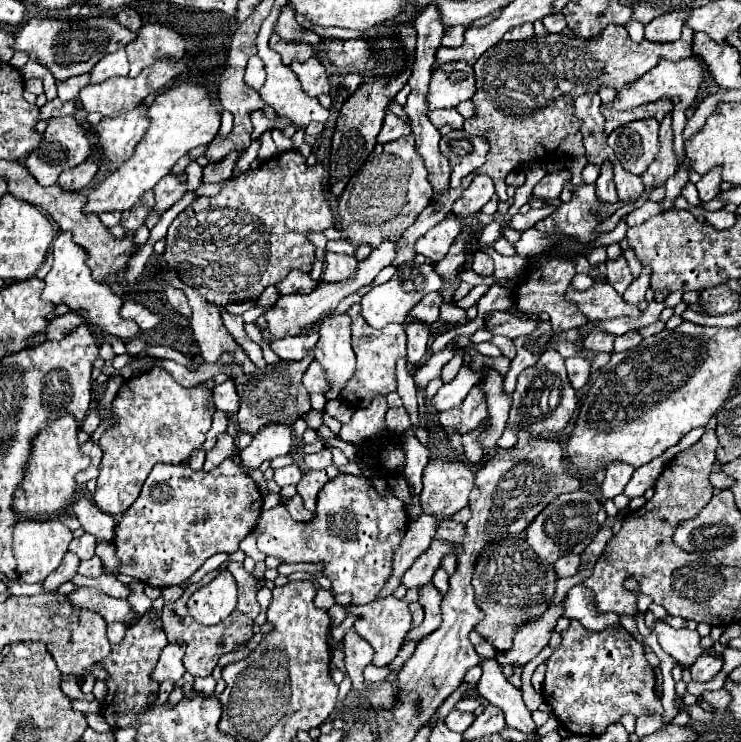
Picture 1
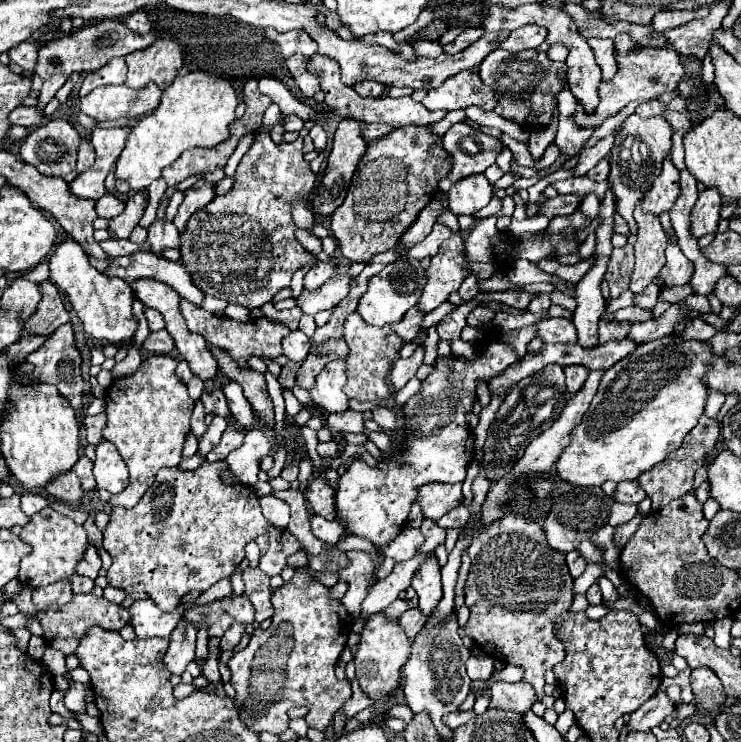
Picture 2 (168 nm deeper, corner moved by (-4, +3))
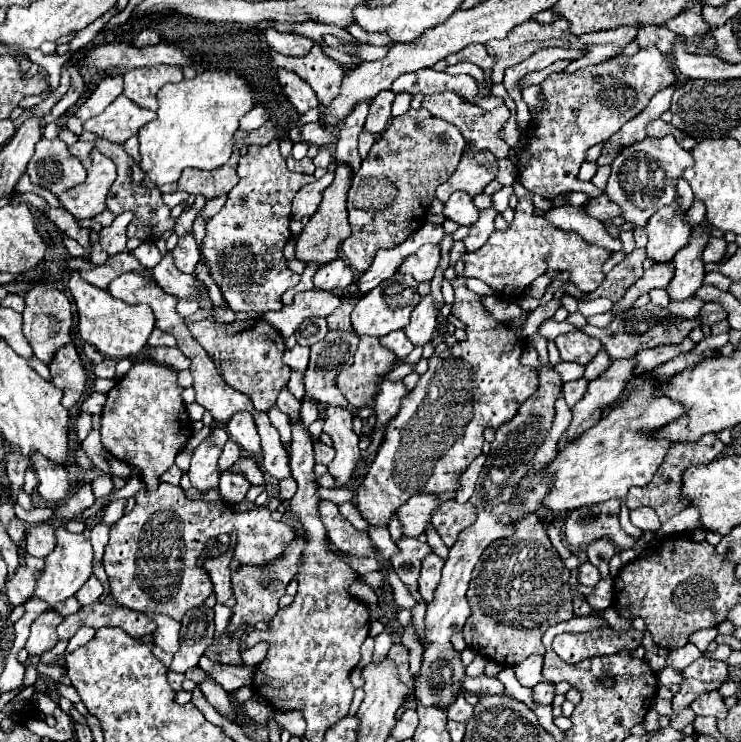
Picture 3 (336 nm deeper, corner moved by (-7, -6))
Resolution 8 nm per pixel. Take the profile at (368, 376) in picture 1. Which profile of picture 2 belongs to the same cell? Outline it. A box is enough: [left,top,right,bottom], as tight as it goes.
[344,313,404,401]

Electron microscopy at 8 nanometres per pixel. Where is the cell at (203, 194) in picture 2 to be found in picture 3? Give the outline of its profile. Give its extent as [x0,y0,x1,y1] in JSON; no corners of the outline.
[173,232,201,274]

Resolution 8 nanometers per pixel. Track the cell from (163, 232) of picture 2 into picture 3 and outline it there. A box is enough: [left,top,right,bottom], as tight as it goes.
[153,252,195,300]

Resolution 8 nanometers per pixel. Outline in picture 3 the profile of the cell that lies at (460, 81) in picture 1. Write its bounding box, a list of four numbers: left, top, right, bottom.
[423,92,511,158]

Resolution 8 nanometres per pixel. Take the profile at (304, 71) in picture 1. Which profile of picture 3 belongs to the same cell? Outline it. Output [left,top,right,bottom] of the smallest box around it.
[277,68,319,114]

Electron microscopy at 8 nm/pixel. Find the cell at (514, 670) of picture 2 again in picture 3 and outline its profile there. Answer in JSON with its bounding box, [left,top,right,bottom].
[515,656,543,688]

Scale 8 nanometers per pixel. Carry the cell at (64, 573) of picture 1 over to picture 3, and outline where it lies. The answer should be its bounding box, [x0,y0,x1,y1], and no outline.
[25,608,63,654]

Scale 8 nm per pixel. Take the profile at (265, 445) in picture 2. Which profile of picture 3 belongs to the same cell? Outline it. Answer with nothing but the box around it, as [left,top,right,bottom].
[219,470,251,504]

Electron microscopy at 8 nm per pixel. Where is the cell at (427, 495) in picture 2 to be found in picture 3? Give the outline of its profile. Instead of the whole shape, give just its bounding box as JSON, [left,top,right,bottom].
[397,494,441,536]

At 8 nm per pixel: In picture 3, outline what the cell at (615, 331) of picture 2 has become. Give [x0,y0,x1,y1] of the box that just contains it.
[583,304,699,360]

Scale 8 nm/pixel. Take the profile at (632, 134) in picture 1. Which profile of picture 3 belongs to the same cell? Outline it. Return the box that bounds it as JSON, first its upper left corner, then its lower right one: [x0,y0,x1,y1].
[605,134,693,228]

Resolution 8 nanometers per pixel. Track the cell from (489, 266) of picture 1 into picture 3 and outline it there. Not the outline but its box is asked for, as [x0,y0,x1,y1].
[463,208,499,252]

